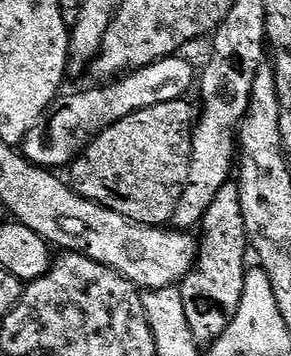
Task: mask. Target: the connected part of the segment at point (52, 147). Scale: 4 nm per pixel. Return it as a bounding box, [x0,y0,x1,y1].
[23,55,199,170]

